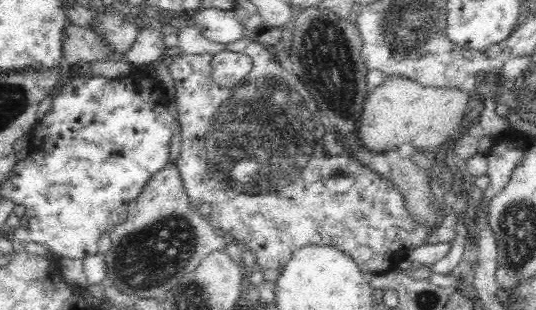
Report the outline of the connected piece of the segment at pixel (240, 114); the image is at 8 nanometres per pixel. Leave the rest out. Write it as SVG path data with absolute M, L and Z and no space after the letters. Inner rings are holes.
M243 36L240 40L230 43L227 45L226 50L244 53L253 62L253 67L250 69L248 76L244 78L240 85L232 90L220 88L214 83L214 79L211 76L211 60L213 54L180 54L178 57L173 58L172 63L168 66L176 89L175 105L178 113L176 118L180 123L182 136L182 142L180 142L180 157L178 158L176 167L178 167L178 173L182 177L184 189L188 193L188 201L192 203L192 207L197 208L202 202L208 202L212 211L212 214L206 218L209 224L215 230L220 229L224 231L228 240L236 238L238 242L241 241L248 244L248 248L256 256L256 266L261 271L274 270L280 268L280 266L286 266L296 250L314 244L318 246L333 246L338 250L344 251L359 266L359 269L368 276L371 274L387 273L390 270L395 270L406 265L407 253L414 250L414 248L424 245L426 238L430 237L436 229L431 228L431 226L421 226L415 222L415 219L408 213L408 209L406 209L404 196L402 196L402 193L396 189L396 185L392 181L389 181L388 178L384 178L377 172L363 166L357 159L349 158L345 153L342 156L329 156L328 154L324 154L323 139L327 123L320 114L318 105L314 101L312 94L307 92L308 89L292 73L292 62L289 57L280 63L275 58L275 55L268 51L267 46L249 36ZM338 171L342 173L342 193L339 194L328 191L325 182L326 178L338 173Z

